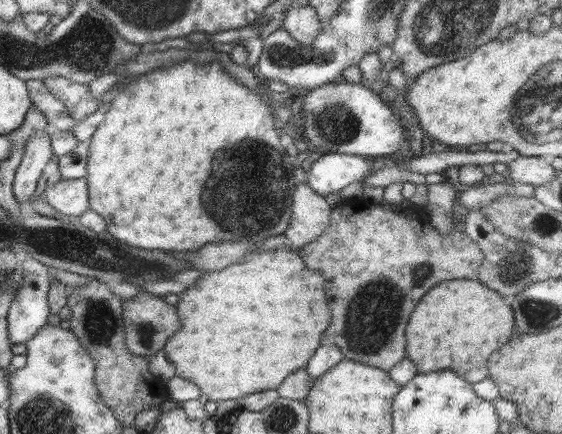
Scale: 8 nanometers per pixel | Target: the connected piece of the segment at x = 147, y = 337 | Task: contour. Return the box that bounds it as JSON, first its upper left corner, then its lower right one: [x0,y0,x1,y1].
[121,292,179,358]

